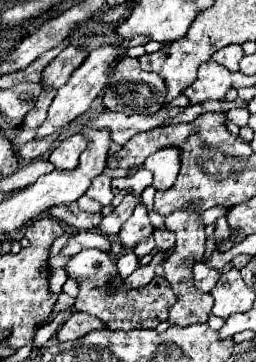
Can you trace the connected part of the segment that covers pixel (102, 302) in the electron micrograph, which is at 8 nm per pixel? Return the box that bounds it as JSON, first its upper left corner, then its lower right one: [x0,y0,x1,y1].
[66,250,176,330]

